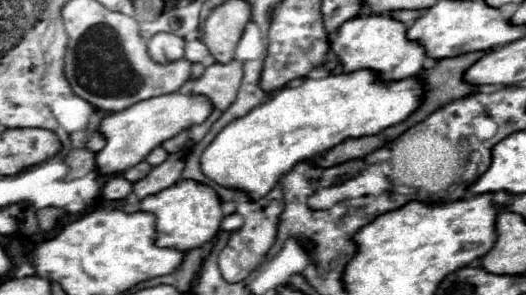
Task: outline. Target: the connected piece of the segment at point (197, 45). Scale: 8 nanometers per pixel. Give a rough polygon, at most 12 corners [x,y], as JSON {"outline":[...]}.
{"outline":[[199,38],[187,42],[185,58],[203,62],[209,50]]}

